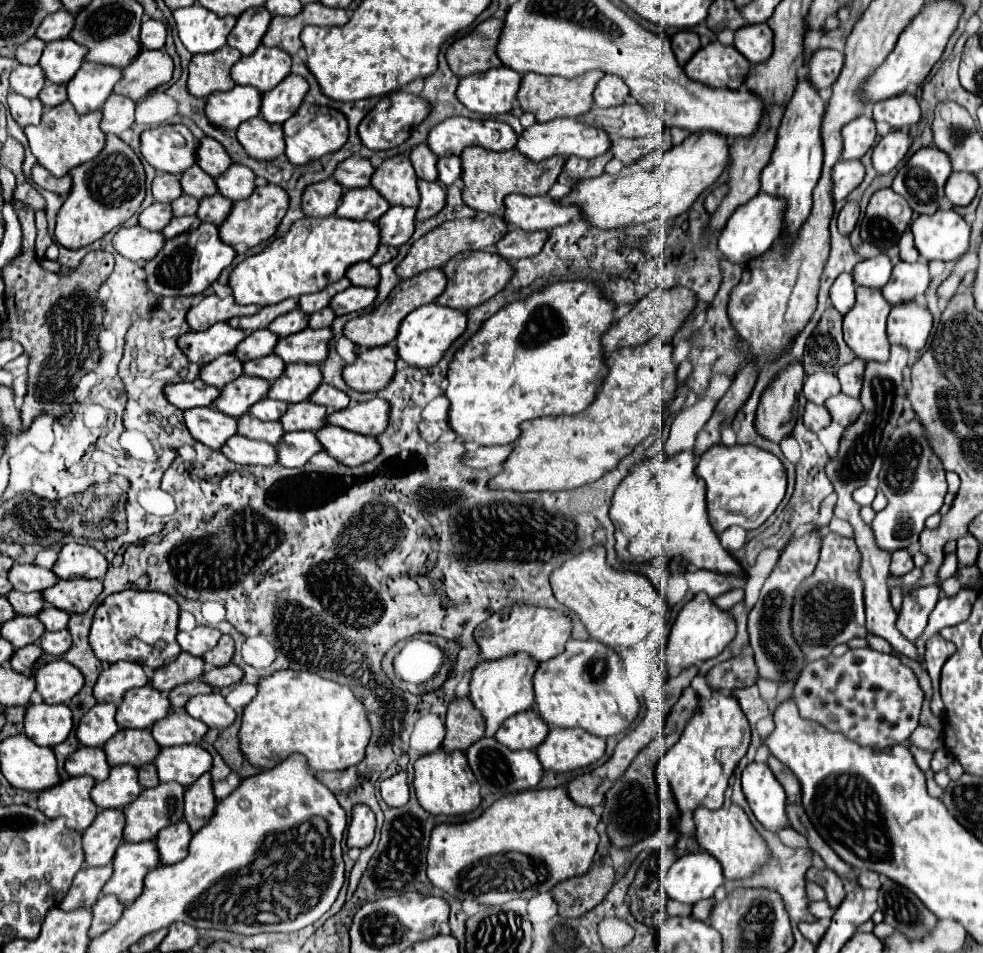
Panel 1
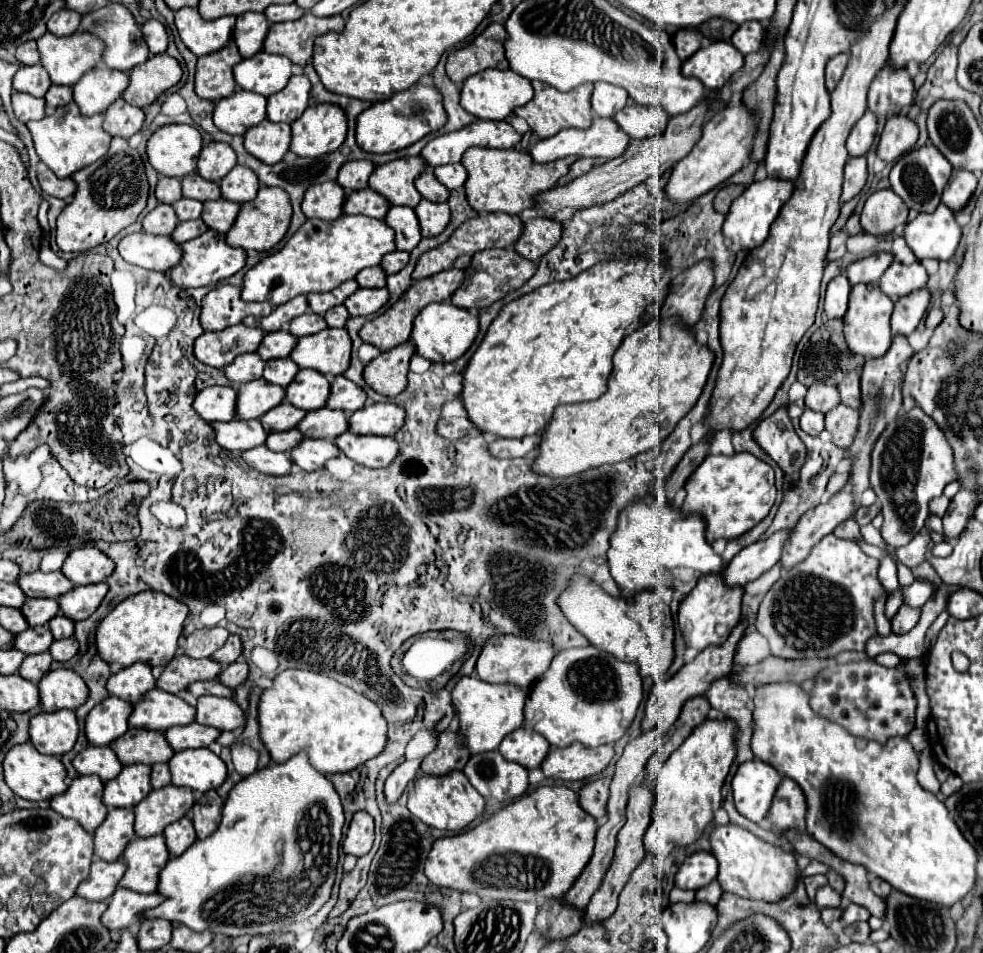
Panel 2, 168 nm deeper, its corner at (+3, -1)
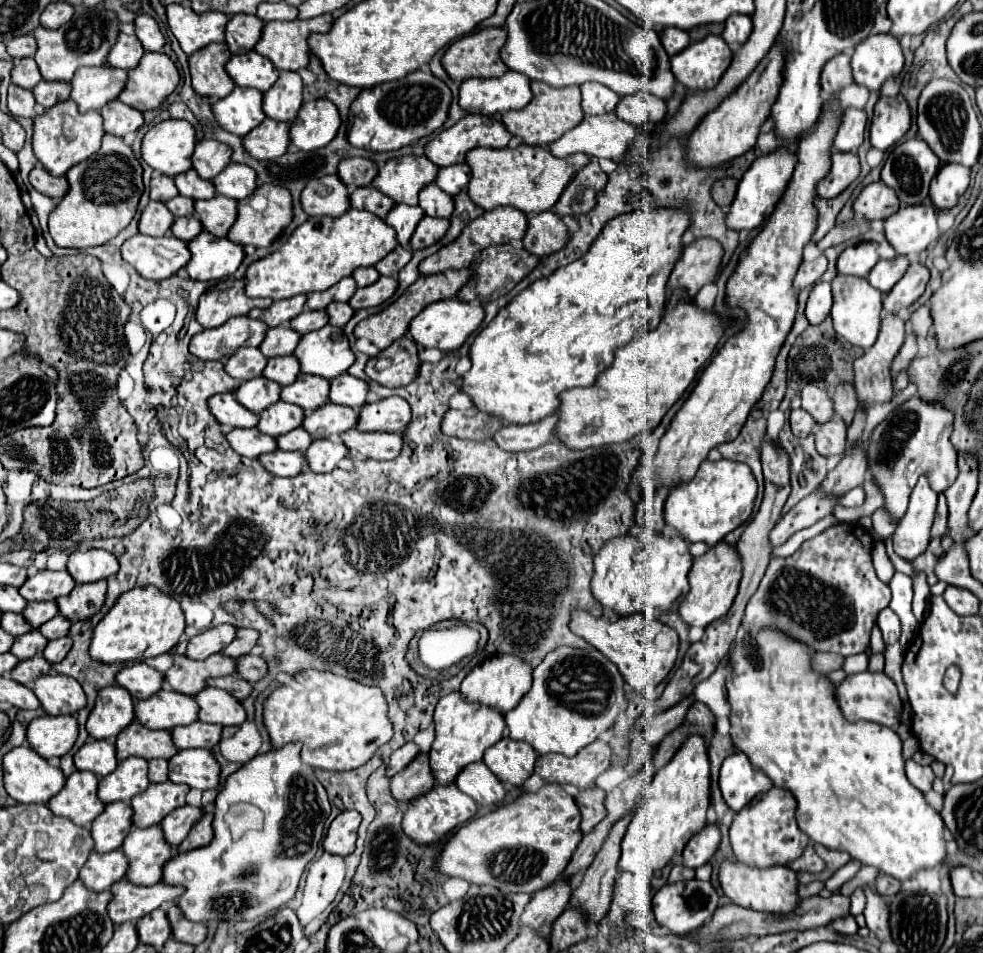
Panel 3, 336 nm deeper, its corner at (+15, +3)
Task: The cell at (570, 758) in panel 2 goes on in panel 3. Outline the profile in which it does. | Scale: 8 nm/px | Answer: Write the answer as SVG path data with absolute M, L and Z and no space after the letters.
M597 740L579 750L573 758L565 758L563 754L539 756L535 762L535 774L539 774L545 782L551 784L573 784L577 788L589 788L595 784L595 778L609 768L609 764L611 764L611 748L603 740Z

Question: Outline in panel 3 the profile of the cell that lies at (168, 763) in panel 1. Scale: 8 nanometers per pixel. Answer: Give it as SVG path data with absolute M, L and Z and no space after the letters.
M179 750L173 758L169 758L169 780L191 788L209 790L219 784L219 764L211 750Z

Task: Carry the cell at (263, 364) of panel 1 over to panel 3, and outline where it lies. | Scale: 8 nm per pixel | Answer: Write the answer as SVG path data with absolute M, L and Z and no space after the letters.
M291 354L289 356L275 356L275 358L269 358L265 370L263 370L263 376L267 380L273 380L281 386L287 386L287 384L293 384L293 380L297 378L297 374L301 372L299 368L299 362L297 358L293 358Z

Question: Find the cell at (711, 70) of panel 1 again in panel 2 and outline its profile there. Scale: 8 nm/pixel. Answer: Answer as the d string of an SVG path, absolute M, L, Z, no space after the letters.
M713 42L683 62L683 74L701 80L709 90L719 90L741 66L743 54L731 42Z

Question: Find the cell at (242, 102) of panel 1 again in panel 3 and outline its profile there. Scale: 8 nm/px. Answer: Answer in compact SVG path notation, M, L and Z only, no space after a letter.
M239 86L229 96L213 102L211 112L223 130L237 136L245 136L265 120L261 110L261 92Z

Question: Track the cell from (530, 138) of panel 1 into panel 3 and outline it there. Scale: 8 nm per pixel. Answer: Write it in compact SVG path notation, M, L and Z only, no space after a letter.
M601 114L601 116L585 116L583 122L579 126L575 126L573 130L565 132L559 140L549 144L549 152L553 156L569 156L575 152L583 152L595 158L611 158L617 160L621 158L621 154L625 154L625 150L629 148L629 142L633 142L637 134L637 128L633 124L627 124L623 120L619 120L615 114Z

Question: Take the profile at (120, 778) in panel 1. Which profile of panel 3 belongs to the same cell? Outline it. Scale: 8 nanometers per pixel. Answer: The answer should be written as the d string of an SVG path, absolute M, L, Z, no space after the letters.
M127 758L119 762L119 766L105 778L99 780L99 800L103 804L111 802L129 802L135 794L143 792L149 786L147 778L147 760L143 758Z

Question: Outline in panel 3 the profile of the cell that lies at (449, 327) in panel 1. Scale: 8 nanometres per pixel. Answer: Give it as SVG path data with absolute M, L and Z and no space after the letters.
M449 298L449 300L439 300L439 302L425 306L411 320L409 334L423 348L435 348L437 346L443 352L451 352L451 350L459 350L465 344L469 334L479 328L481 320L483 320L481 304L469 304L469 302L461 302L457 298Z

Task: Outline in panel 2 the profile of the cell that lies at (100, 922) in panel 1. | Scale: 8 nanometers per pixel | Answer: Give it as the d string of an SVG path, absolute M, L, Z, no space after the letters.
M117 888L115 894L109 898L109 910L103 914L101 922L109 930L127 930L141 922L141 914L159 906L165 896L153 894L137 894L127 888Z

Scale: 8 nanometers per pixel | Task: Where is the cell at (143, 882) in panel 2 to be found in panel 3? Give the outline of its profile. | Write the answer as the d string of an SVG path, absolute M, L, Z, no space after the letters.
M151 826L149 830L133 828L125 838L121 852L129 860L125 878L133 884L157 884L161 880L163 864L173 856L171 846L163 840L161 826Z

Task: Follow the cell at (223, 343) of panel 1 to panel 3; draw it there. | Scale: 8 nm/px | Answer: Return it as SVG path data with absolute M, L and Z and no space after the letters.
M247 316L229 318L223 326L203 330L191 338L189 352L201 360L223 360L241 346L259 346L267 326Z

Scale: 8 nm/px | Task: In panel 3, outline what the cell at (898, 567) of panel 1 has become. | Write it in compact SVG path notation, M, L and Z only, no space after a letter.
M919 478L917 486L911 492L907 514L901 518L893 534L893 548L897 556L913 560L927 550L936 507L937 492L929 488L927 478Z

